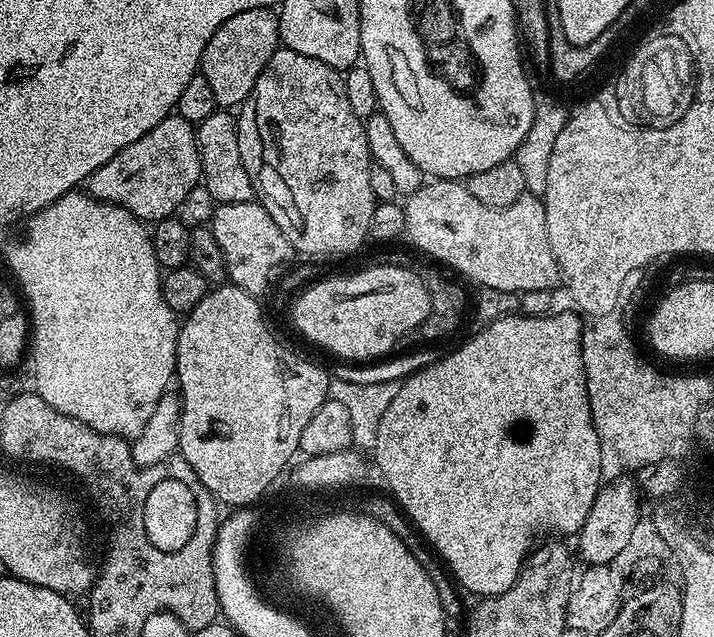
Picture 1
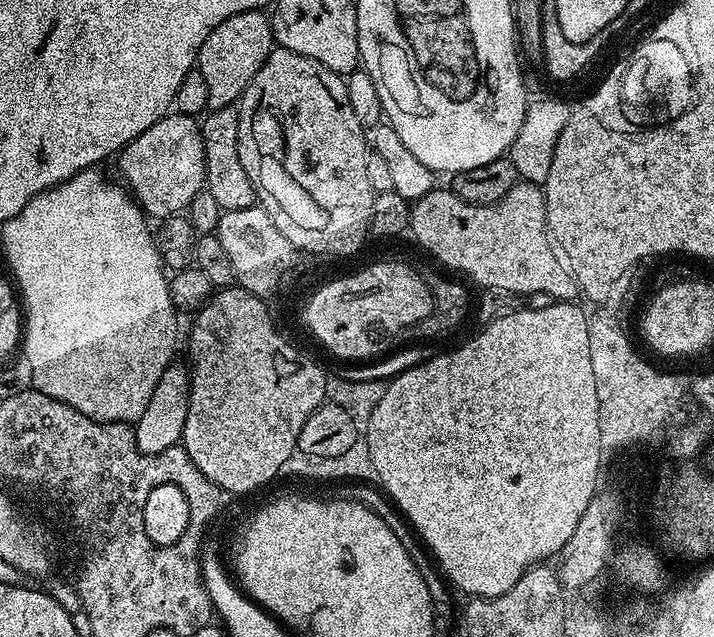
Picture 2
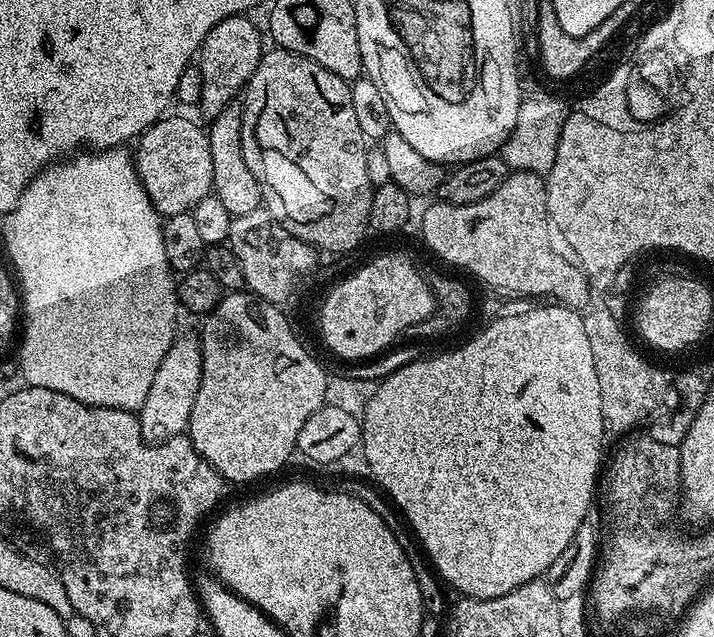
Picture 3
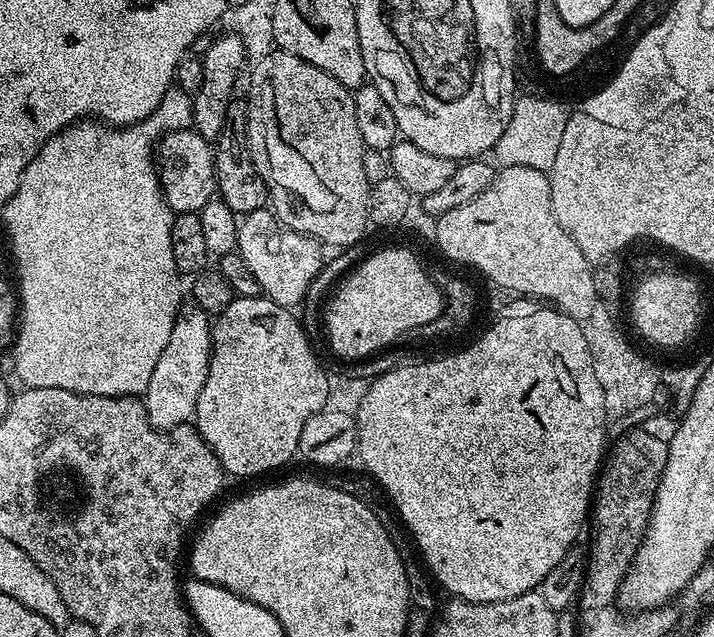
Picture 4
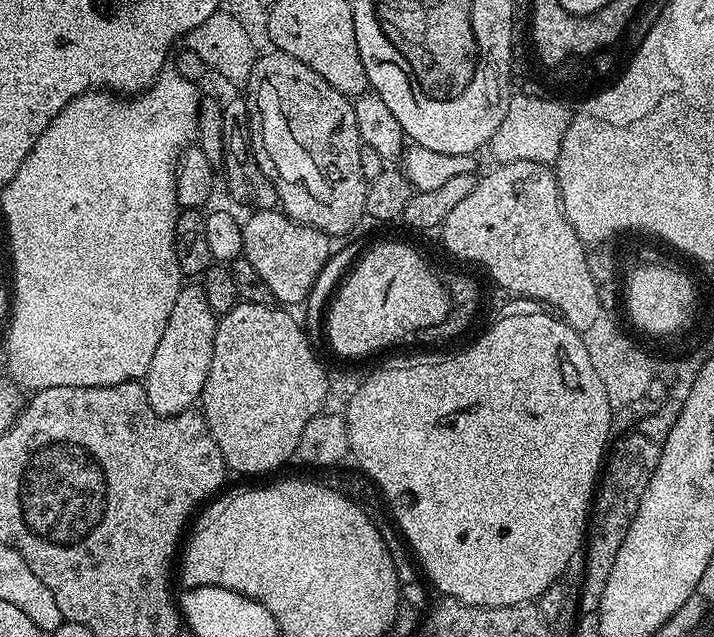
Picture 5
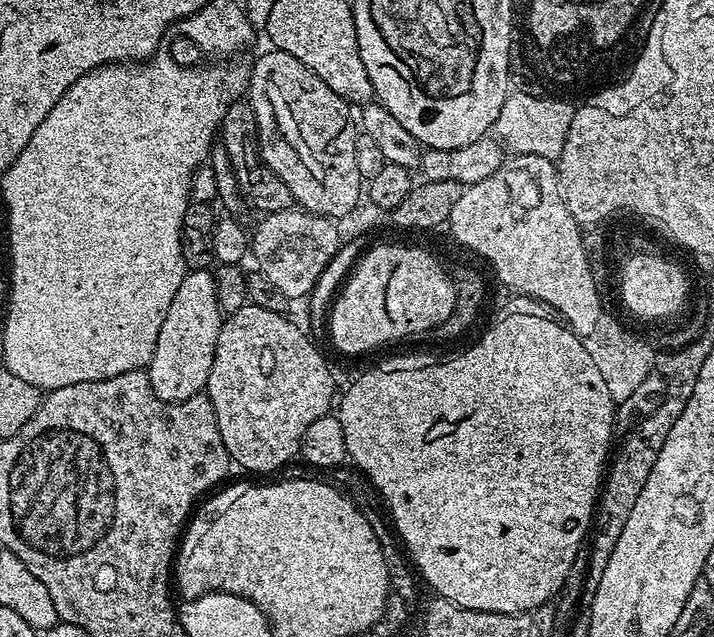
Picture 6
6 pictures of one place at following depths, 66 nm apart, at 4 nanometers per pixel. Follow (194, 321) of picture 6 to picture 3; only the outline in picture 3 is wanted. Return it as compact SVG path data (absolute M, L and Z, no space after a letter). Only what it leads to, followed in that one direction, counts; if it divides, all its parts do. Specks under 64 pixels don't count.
M177 335L170 350L166 350L166 358L162 358L162 366L154 374L154 382L146 393L146 402L138 409L140 433L148 444L161 444L175 436L185 435L190 422L190 410L194 406L194 398L198 398L198 386L202 378L202 354L200 341L195 335Z

